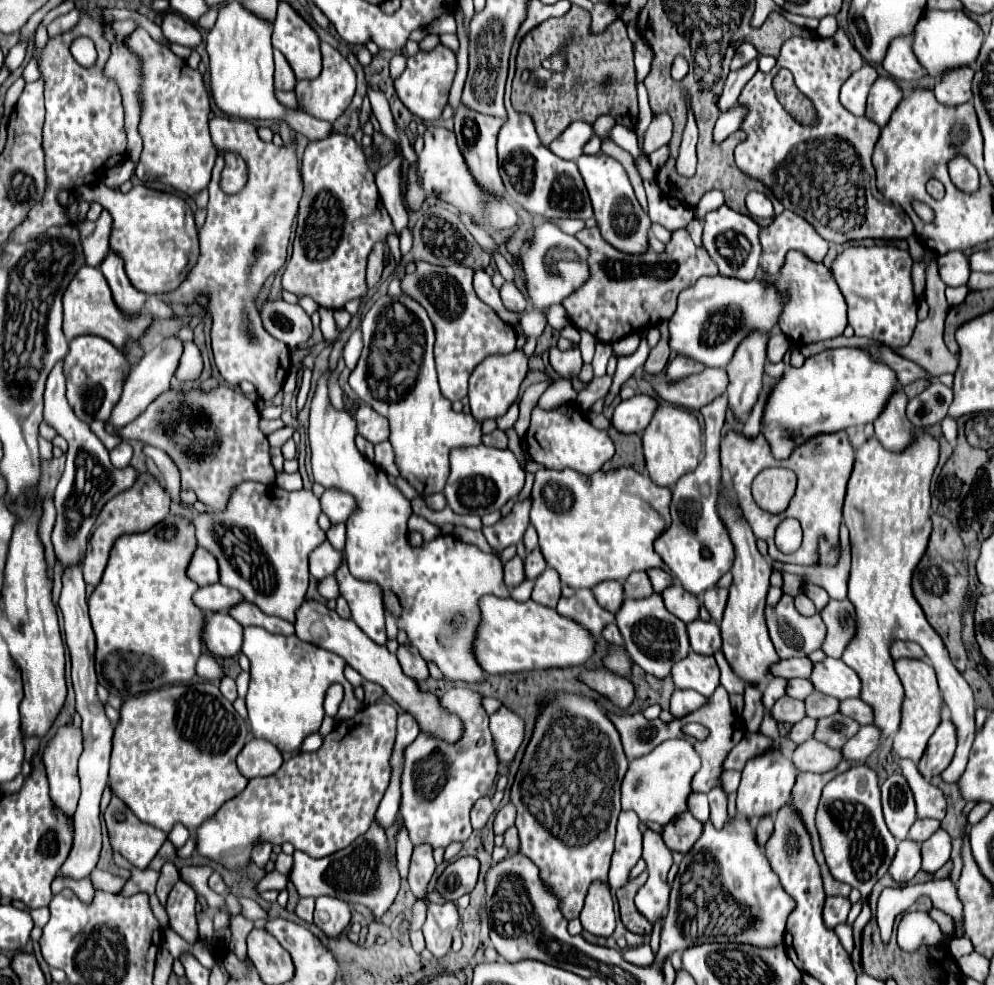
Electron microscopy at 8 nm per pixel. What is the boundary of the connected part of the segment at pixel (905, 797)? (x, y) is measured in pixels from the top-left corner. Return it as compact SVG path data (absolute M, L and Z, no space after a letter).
M891 775L881 785L881 801L889 831L897 841L903 841L917 819L915 799L907 785L907 779L903 775Z

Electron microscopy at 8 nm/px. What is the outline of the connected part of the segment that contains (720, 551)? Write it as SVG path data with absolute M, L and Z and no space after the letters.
M717 397L713 403L699 409L705 417L705 457L701 459L697 471L683 475L673 487L671 501L671 527L655 541L655 551L669 565L679 583L693 595L701 595L709 587L715 587L723 573L733 565L733 543L729 531L719 515L717 501L721 497L721 465L719 465L719 433L725 421L727 397Z

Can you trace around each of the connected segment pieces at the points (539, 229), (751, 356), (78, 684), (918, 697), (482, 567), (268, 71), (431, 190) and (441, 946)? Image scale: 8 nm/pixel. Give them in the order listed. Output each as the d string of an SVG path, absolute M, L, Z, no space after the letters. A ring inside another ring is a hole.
M545 221L541 225L535 227L533 231L533 237L529 241L529 245L525 247L523 251L523 269L525 269L525 275L527 275L527 287L529 289L529 297L533 306L533 313L529 315L523 315L523 319L519 321L519 327L521 331L527 335L527 337L539 337L543 327L545 327L545 314L544 309L554 304L561 304L561 301L573 293L577 287L583 285L583 281L589 277L589 267L585 263L587 259L587 249L571 235L565 235L561 233L553 223ZM551 249L559 249L559 251L573 251L577 255L575 261L559 261L557 263L557 271L553 271L547 263L545 263L545 257Z
M751 333L737 349L735 357L731 359L727 373L729 373L729 405L737 419L751 411L755 405L761 385L763 385L763 367L765 367L765 347L769 335L765 333Z
M69 567L63 573L63 591L59 599L59 609L65 619L65 641L71 655L71 679L77 695L77 713L83 719L83 755L79 759L79 779L81 779L81 799L75 813L75 833L73 847L67 861L61 867L61 873L73 879L87 877L97 861L102 848L102 831L100 801L103 787L107 785L109 773L109 755L111 755L111 739L113 725L105 715L105 707L97 697L97 675L95 675L95 635L91 629L89 613L87 613L87 597L85 597L85 581L81 575L81 567Z
M897 659L895 669L897 669L897 675L901 677L903 687L905 687L905 701L903 701L901 727L899 727L899 733L893 739L893 749L901 757L907 757L907 759L919 763L919 759L925 753L925 747L929 743L929 737L937 729L937 723L941 723L941 713L943 713L945 701L941 699L935 669L927 661L921 661L921 659Z
M325 373L317 385L313 405L311 405L311 417L309 417L309 445L311 445L311 463L313 463L313 479L315 483L323 485L325 489L339 489L355 497L355 511L347 519L347 545L345 545L345 557L349 571L357 579L365 579L369 583L377 583L383 593L383 605L385 609L395 617L397 627L407 633L409 643L421 653L421 657L427 663L437 663L437 667L443 671L443 675L451 681L459 683L483 683L487 679L487 673L473 657L473 643L477 637L477 627L481 625L481 613L479 613L479 599L483 595L495 595L495 597L509 597L509 589L503 581L503 563L495 555L483 553L477 545L463 543L455 535L439 535L421 547L413 547L407 537L407 519L411 515L409 499L389 483L387 473L381 471L377 465L367 461L357 445L357 421L347 411L337 411L329 403L327 395L327 377Z
M229 1L229 5L225 5L219 11L217 23L215 27L209 31L207 35L207 53L209 53L209 75L211 75L211 97L215 101L215 105L233 117L241 117L241 119L283 119L289 123L289 127L301 135L305 135L309 141L321 141L325 137L329 137L333 133L333 125L327 121L319 121L311 115L299 113L299 111L291 111L287 107L283 107L281 103L277 103L275 95L273 95L273 45L271 45L271 35L273 35L273 21L265 21L253 13L249 13L247 9L243 9L237 1Z
M429 125L425 129L425 147L423 151L419 153L419 163L417 163L417 171L421 173L423 177L423 187L419 187L417 183L417 175L415 175L415 169L409 171L409 177L407 177L407 191L405 191L405 199L407 199L407 205L411 209L419 209L423 199L435 195L451 205L455 205L459 211L467 211L473 215L473 219L481 225L481 227L489 227L489 229L511 229L517 225L519 217L515 213L515 207L507 201L507 199L495 199L495 197L489 197L485 195L473 181L465 161L463 161L463 155L457 147L457 141L455 141L455 135L443 127L433 127Z
M431 903L429 905L427 921L423 925L423 935L425 935L427 949L435 957L443 957L451 949L453 933L457 931L459 921L461 921L461 915L455 903L443 903L443 905Z

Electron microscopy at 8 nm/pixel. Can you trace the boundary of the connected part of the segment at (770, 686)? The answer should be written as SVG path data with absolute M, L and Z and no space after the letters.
M769 677L762 695L762 703L766 710L770 710L777 699L786 695L787 682L788 680L782 677Z

